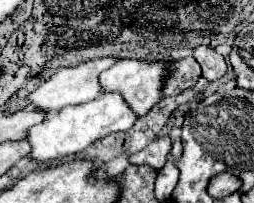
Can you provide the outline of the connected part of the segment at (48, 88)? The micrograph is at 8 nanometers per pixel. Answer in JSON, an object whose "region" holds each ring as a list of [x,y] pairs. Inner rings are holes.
{"region":[[[105,57],[59,69],[55,75],[43,81],[43,87],[37,87],[27,99],[45,113],[61,111],[67,105],[87,103],[101,93],[99,73],[111,67],[115,61],[117,57]]]}

